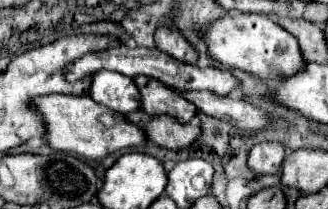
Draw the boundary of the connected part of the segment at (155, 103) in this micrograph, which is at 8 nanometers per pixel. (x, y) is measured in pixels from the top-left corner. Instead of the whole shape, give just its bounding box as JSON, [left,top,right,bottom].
[133,75,197,123]

